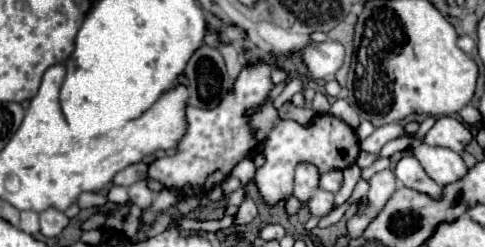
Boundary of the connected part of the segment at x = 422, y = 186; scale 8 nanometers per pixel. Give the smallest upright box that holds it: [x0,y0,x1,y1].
[394,154,442,196]

